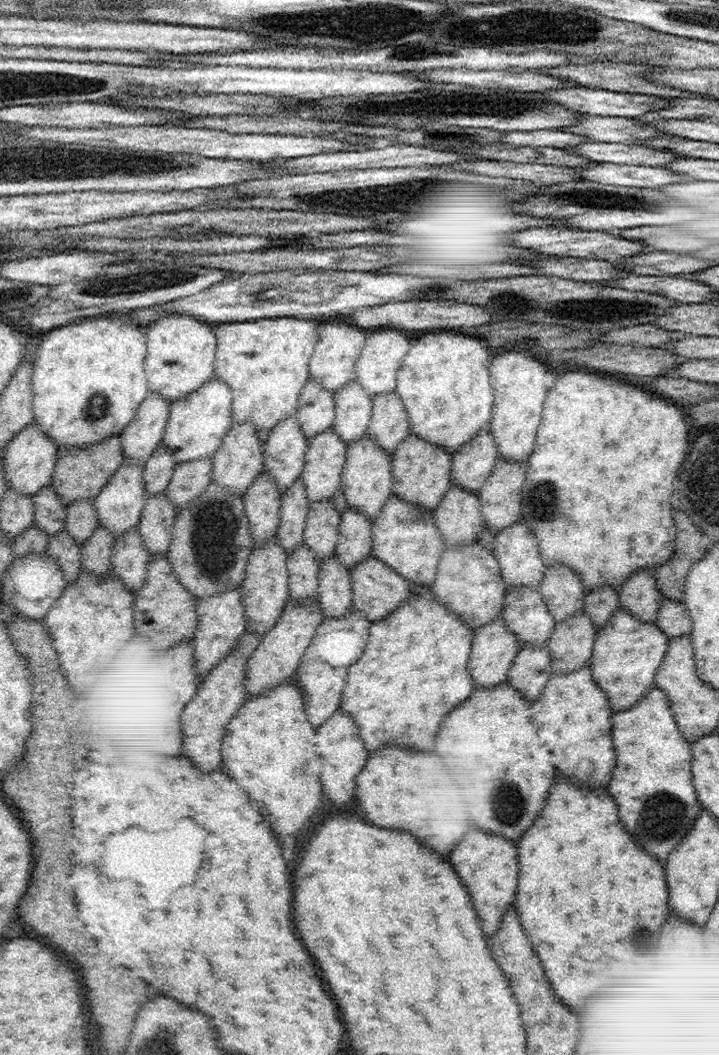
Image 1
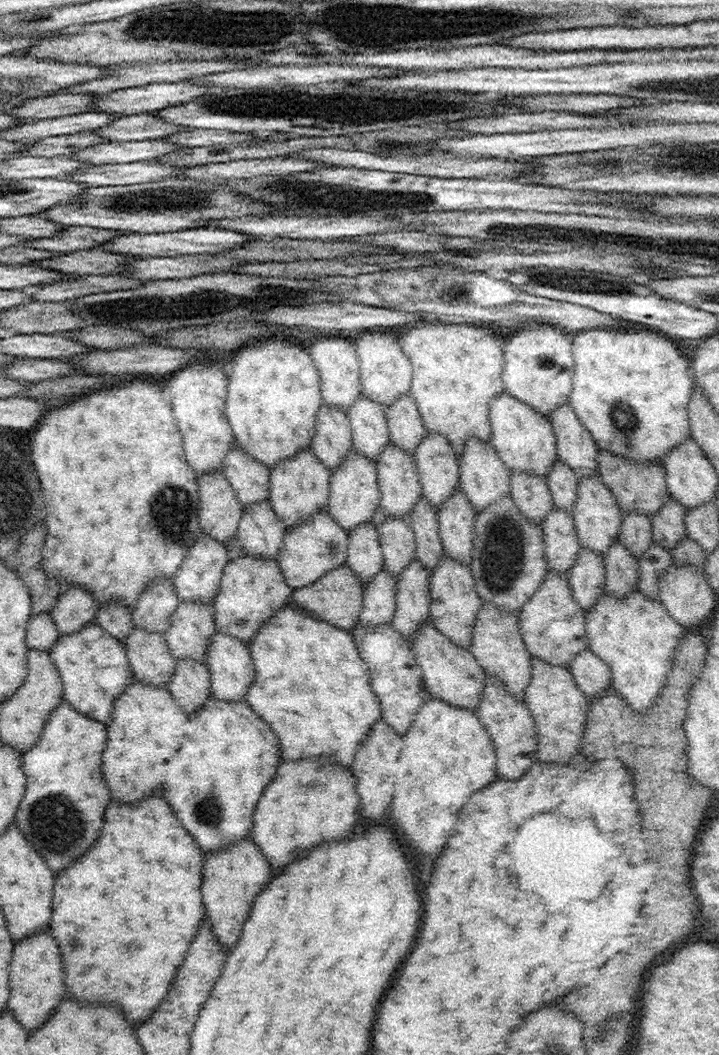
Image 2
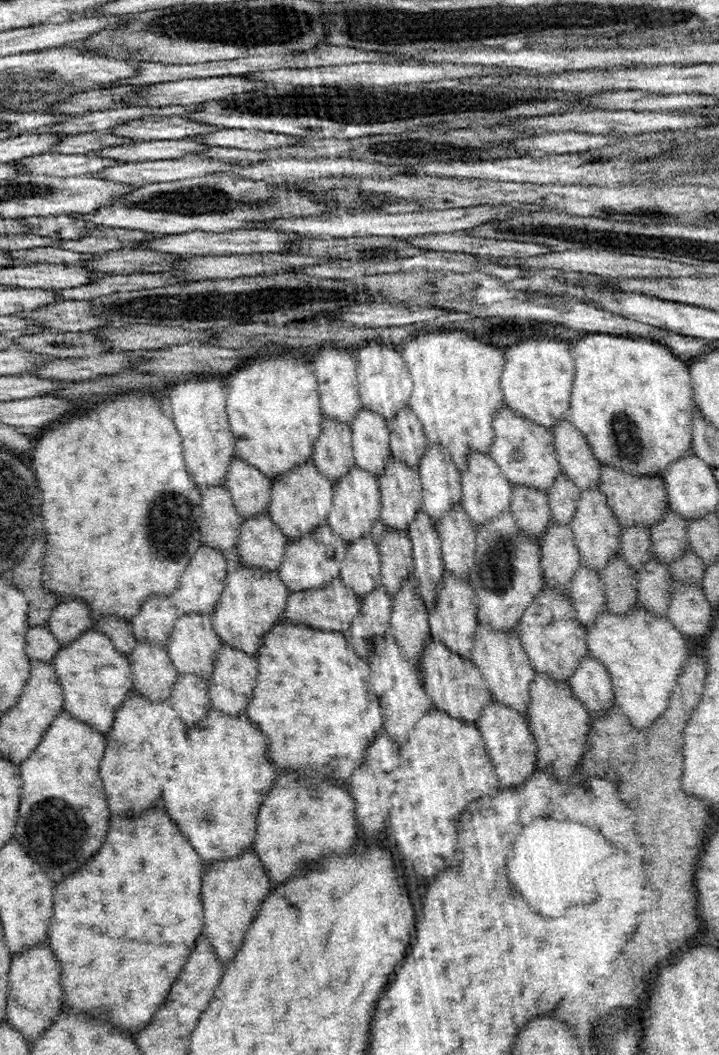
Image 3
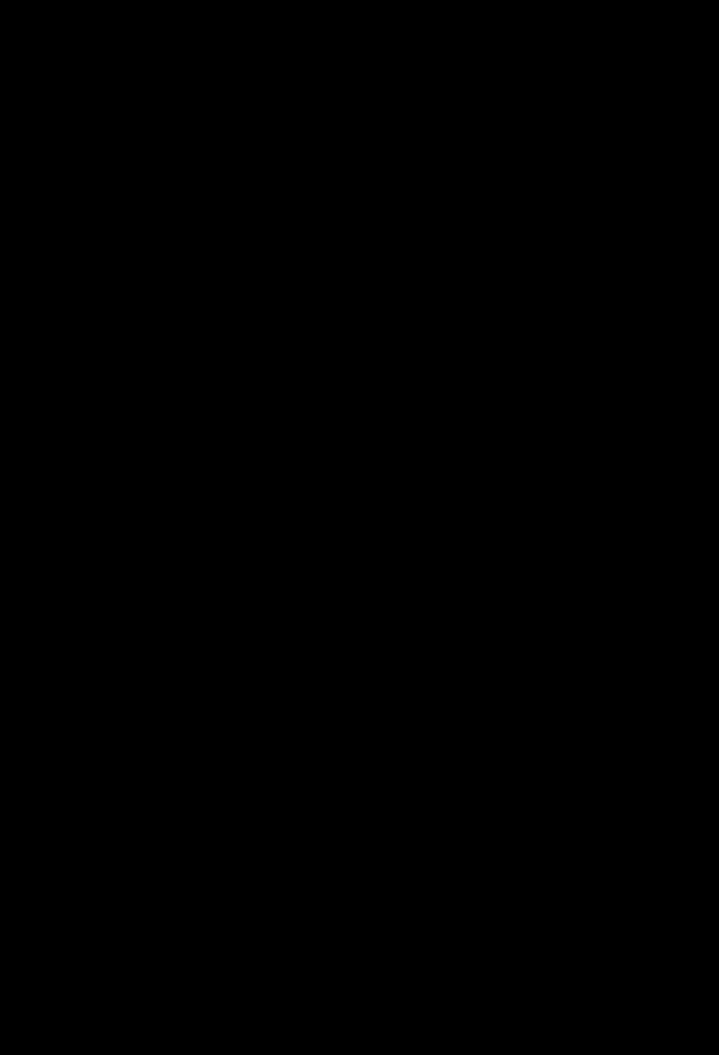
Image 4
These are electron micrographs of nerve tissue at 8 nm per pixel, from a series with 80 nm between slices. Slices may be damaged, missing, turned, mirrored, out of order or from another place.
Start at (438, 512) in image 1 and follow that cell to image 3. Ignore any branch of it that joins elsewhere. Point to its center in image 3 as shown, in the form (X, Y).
(261, 545)

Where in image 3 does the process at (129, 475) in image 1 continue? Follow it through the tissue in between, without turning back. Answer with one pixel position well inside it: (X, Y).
(597, 532)

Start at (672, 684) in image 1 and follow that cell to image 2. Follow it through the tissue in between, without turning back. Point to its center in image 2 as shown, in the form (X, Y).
(21, 720)

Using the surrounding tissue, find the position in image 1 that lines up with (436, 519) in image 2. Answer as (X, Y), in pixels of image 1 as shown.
(282, 519)

